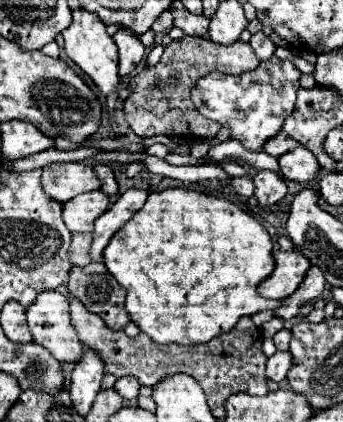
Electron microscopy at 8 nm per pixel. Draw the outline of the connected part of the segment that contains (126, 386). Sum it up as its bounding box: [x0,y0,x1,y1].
[113,377,139,399]

